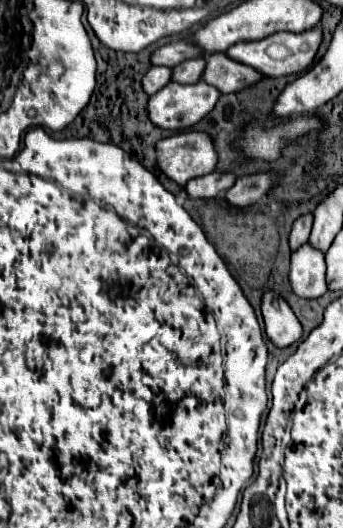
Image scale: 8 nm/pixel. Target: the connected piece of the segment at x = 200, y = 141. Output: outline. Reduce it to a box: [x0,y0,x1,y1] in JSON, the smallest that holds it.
[157,131,217,185]

